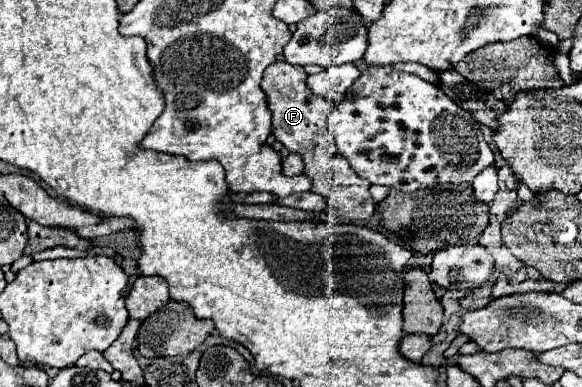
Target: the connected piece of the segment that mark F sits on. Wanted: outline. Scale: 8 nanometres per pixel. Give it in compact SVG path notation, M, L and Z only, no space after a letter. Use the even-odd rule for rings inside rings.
M274 62L264 72L262 90L266 94L268 108L272 112L272 134L278 142L284 144L292 154L300 154L304 160L304 174L312 180L312 192L322 194L328 202L328 214L346 220L366 220L374 214L376 204L368 192L370 182L362 180L346 162L346 158L338 152L334 144L334 136L328 136L330 130L324 126L326 118L332 110L332 104L316 96L306 86L306 72L300 66L292 66L288 62Z

